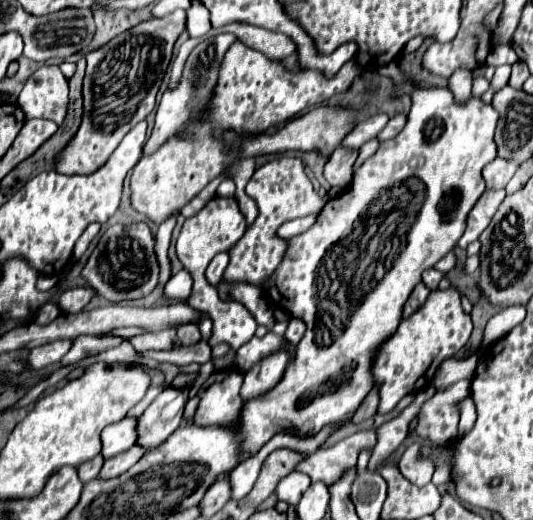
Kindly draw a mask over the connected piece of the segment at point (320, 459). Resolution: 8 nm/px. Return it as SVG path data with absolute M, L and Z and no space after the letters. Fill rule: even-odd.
M361 430L331 448L321 448L309 456L309 460L301 462L297 470L311 476L311 483L322 481L330 487L335 483L343 468L351 468L357 464L359 450L375 446L375 430Z

